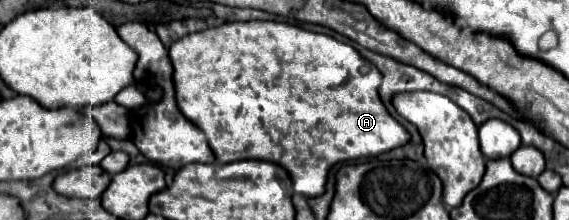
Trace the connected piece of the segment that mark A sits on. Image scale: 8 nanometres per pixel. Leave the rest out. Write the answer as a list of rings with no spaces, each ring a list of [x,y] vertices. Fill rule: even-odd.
[[[255,20],[255,22],[227,22],[227,24],[221,24],[217,28],[207,28],[207,30],[193,32],[193,34],[187,34],[187,36],[179,38],[177,42],[171,44],[169,56],[171,56],[171,62],[173,62],[173,82],[175,82],[175,90],[177,90],[179,110],[205,132],[205,136],[209,140],[209,146],[215,152],[217,160],[219,162],[237,162],[237,160],[257,158],[257,160],[281,164],[291,174],[293,188],[295,188],[297,194],[303,194],[303,196],[309,196],[309,198],[321,196],[325,192],[327,172],[333,164],[343,162],[343,160],[379,156],[379,154],[389,152],[393,148],[399,148],[399,146],[403,146],[411,140],[409,132],[395,118],[391,118],[385,104],[379,100],[379,84],[381,84],[383,76],[375,68],[375,64],[361,58],[359,52],[353,46],[343,44],[343,42],[331,38],[331,36],[309,32],[309,30],[303,30],[299,26],[285,24],[285,22],[259,22],[259,20]]]

